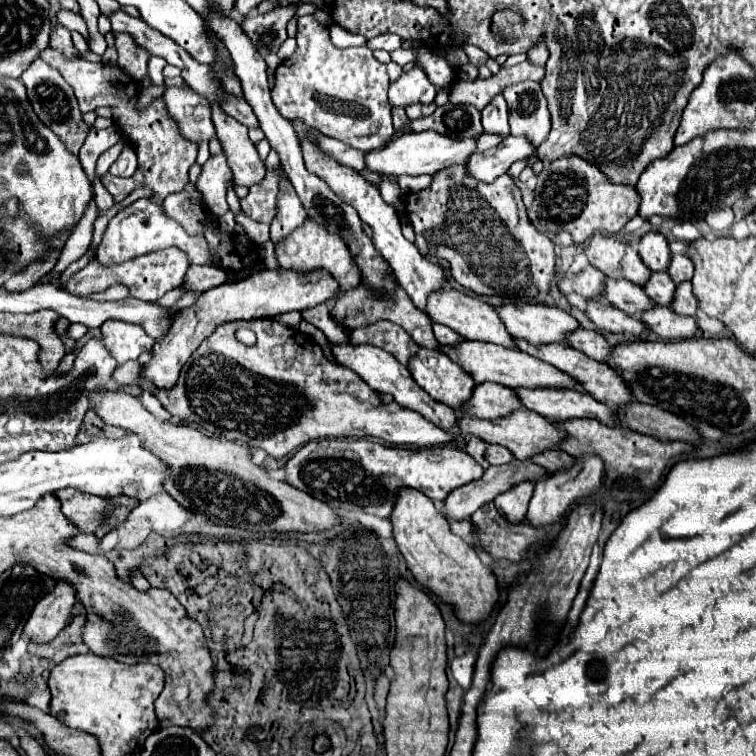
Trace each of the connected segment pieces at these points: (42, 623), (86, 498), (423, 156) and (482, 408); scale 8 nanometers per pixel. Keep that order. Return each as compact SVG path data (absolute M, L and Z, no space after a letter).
M57 581L51 593L35 605L23 635L37 641L49 643L59 635L59 631L71 621L71 609L75 605L75 589L67 581Z
M61 489L55 495L63 505L61 509L63 509L65 517L69 517L69 521L73 521L79 531L95 533L95 529L99 527L99 521L103 521L103 517L107 517L105 509L109 507L109 503L101 497L95 497L89 493L79 493L75 489Z
M421 131L421 133L405 133L401 137L395 137L385 147L369 151L365 161L371 171L387 173L387 175L433 175L449 165L455 163L467 163L467 157L471 157L477 151L477 137L471 137L471 141L455 141L451 137L443 137L435 131Z
M479 383L475 385L471 397L459 407L461 413L469 413L479 419L503 417L521 409L521 403L513 389L499 383Z

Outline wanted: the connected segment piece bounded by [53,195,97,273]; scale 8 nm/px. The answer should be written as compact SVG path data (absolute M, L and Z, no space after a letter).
M93 195L91 205L87 205L77 229L69 237L69 241L67 241L67 245L65 245L65 249L63 249L63 253L61 253L61 257L59 257L53 271L59 271L59 273L65 271L69 263L79 259L89 249L89 245L93 241L93 223L95 223L95 219L97 219L97 205L95 205L95 195Z

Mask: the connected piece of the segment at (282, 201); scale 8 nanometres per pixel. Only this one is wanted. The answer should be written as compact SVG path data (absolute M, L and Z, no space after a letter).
M279 169L281 173L281 185L283 185L283 193L279 193L279 205L277 205L277 213L275 213L275 221L271 221L271 241L277 243L283 237L287 237L295 227L299 227L305 217L307 211L303 209L291 181L285 177L283 169Z

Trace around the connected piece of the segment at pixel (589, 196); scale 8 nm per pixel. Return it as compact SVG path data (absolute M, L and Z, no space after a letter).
M561 157L559 161L547 163L537 175L535 193L541 199L541 215L547 219L547 229L551 233L569 231L575 243L583 243L597 231L615 235L639 211L639 193L635 187L607 181L599 167L587 163L581 157Z

